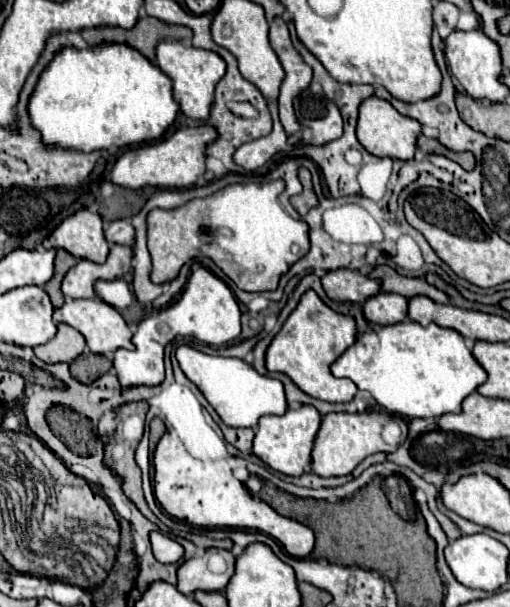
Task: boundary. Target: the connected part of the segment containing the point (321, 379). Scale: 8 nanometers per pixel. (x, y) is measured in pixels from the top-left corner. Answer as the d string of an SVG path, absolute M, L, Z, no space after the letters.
M308 289L272 339L266 353L266 367L268 371L288 375L310 397L330 403L348 403L358 389L350 379L334 379L330 365L356 341L356 337L358 327L354 317L336 313L316 295L316 291Z

